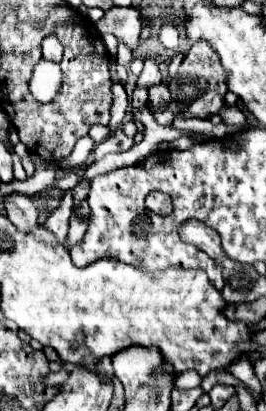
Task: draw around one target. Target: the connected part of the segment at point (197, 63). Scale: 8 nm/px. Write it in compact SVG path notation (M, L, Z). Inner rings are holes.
M195 42L191 46L189 54L185 56L183 64L179 66L179 72L177 72L175 80L171 80L171 86L169 86L171 102L169 102L169 106L155 110L155 120L161 126L173 126L175 116L209 118L213 114L219 114L225 124L243 126L245 124L243 112L239 108L235 108L235 106L225 104L225 95L228 92L226 77L227 72L223 70L223 66L219 62L219 56L215 56L215 52L205 42Z

